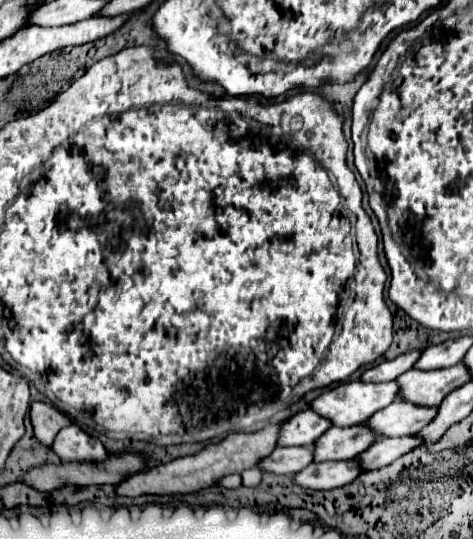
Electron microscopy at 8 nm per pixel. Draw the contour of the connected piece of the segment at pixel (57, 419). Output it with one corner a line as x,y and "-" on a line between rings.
33,402
31,404
31,424
35,428
35,438
43,446
51,446
57,432
71,424
71,420
59,412
55,406
45,402

